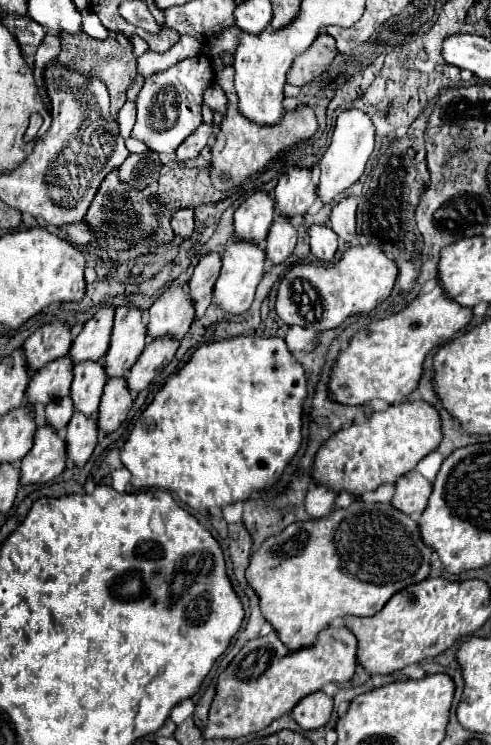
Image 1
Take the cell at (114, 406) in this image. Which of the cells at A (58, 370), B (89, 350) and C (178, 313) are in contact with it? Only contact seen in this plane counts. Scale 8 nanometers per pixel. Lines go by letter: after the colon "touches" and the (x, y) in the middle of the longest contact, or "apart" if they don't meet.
A: apart
B: apart
C: apart

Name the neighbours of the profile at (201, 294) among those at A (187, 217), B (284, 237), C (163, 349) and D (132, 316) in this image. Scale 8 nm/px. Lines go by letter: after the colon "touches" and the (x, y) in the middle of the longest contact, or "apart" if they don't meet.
A: apart
B: apart
C: apart
D: apart

